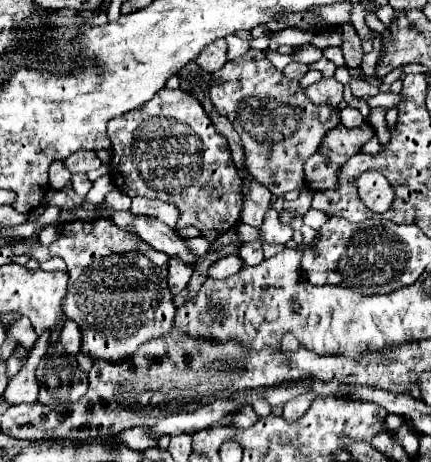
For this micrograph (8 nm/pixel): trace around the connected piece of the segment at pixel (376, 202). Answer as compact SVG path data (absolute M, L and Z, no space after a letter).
M371 170L361 174L361 178L357 180L357 188L363 204L373 212L385 212L395 198L389 180L381 172Z

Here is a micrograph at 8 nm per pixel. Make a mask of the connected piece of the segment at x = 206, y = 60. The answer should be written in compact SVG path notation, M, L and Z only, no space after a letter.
M219 38L217 42L211 42L195 60L205 72L215 72L227 62L227 42Z

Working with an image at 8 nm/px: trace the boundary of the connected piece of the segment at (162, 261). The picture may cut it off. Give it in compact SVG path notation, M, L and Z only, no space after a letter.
M95 218L89 222L75 220L65 222L61 226L59 238L43 246L37 242L33 247L28 247L23 238L9 238L7 246L11 246L15 256L26 254L40 263L47 261L53 256L59 256L69 266L69 286L67 294L61 302L63 312L67 318L75 320L83 332L83 350L89 352L95 360L107 360L107 362L121 362L129 358L129 350L125 350L125 342L129 338L121 338L121 334L145 334L145 338L153 338L153 334L169 334L173 328L175 318L175 304L173 294L167 286L167 266L169 256L153 250L151 246L145 246L139 238L133 238L133 234L125 234L125 230L117 230L109 218Z

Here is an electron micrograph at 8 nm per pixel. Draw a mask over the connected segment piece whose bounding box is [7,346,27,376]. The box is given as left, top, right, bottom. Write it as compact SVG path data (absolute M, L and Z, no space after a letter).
M17 346L15 354L7 360L7 374L9 374L9 376L17 374L17 370L21 370L21 366L23 366L23 362L25 362L25 360L27 360L25 350L21 350L21 346Z

